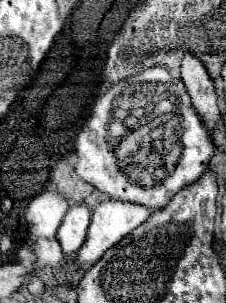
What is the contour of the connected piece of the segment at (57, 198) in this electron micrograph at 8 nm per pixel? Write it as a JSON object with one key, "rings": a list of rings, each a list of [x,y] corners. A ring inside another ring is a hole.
{"rings":[[[43,192],[37,198],[33,198],[27,208],[27,222],[31,234],[45,238],[55,236],[67,208],[69,202],[59,192]]]}

